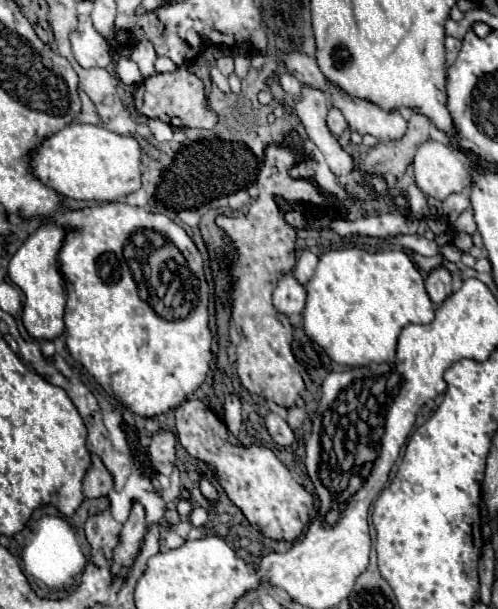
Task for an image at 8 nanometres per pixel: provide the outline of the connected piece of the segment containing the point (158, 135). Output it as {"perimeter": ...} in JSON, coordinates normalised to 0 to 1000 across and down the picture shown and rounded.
{"perimeter":[[[295,195],[295,205],[299,205],[299,212],[315,232],[343,232],[343,225],[347,225],[343,205],[327,202],[323,195]]]}

